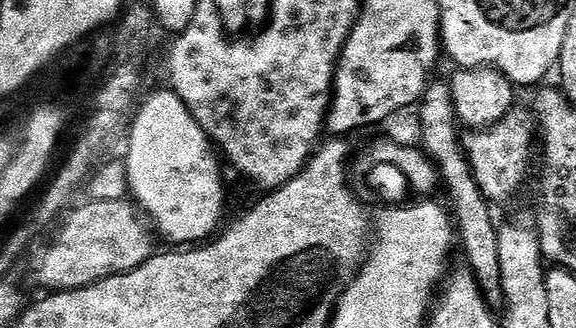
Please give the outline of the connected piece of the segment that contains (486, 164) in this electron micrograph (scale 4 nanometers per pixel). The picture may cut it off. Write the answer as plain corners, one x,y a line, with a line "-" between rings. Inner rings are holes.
514,107
503,119
487,129
464,134
463,148
473,168
475,183
491,203
509,201
521,189
529,173
529,156
533,153
533,117
525,109

